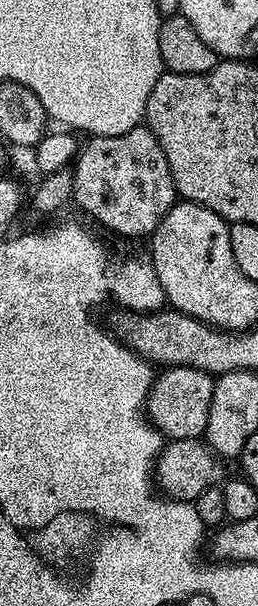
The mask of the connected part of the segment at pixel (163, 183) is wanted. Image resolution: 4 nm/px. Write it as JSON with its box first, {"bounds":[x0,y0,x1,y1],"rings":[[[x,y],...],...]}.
{"bounds":[72,125,178,239],"rings":[[[147,125],[116,133],[120,134],[100,134],[79,147],[72,170],[72,196],[75,205],[80,205],[98,225],[124,238],[147,239],[178,201],[170,164],[166,164],[166,152]]]}

